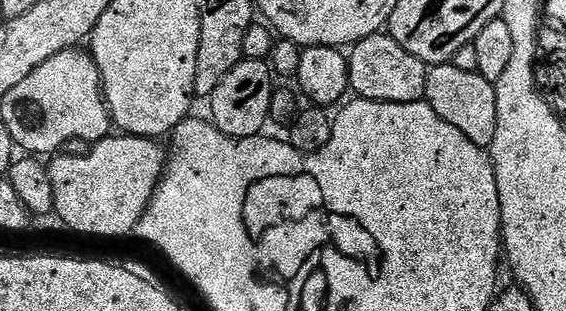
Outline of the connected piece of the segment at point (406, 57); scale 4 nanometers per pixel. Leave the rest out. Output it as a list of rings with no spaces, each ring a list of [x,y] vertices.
[[[372,34],[366,40],[356,43],[351,47],[347,59],[348,85],[351,93],[356,93],[357,99],[410,104],[424,98],[430,67],[418,60],[418,56],[410,56],[410,52],[406,52],[406,48],[402,48],[402,44],[398,44],[398,40],[394,40],[391,34]]]

